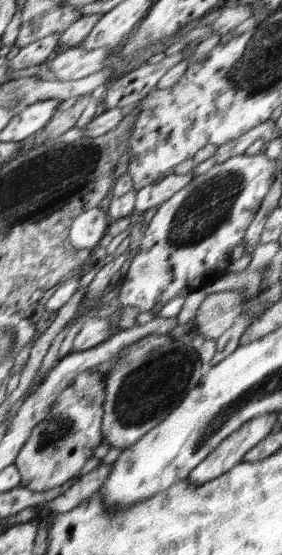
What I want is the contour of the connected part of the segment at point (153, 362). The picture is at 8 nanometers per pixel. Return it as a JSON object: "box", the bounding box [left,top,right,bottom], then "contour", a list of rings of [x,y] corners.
{"box":[104,337,204,448],"contour":[[[148,337],[147,340],[138,341],[137,345],[128,345],[122,350],[126,353],[120,358],[106,382],[108,382],[108,402],[104,402],[104,440],[113,448],[127,448],[140,441],[156,426],[161,425],[174,410],[178,409],[204,376],[203,364],[195,346],[184,344],[181,340],[172,340],[172,337]]]}

